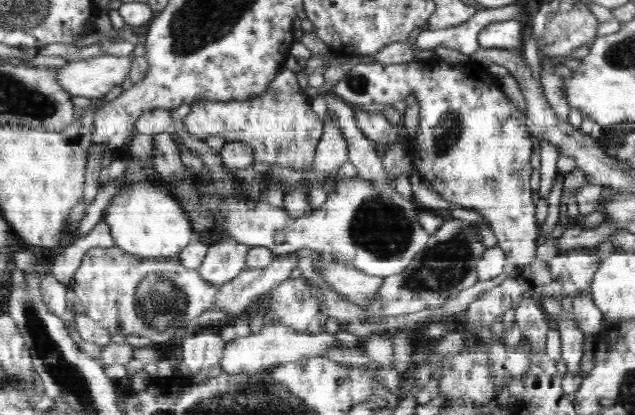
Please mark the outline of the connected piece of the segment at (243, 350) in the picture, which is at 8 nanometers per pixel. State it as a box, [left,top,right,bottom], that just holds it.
[220,321,340,376]

